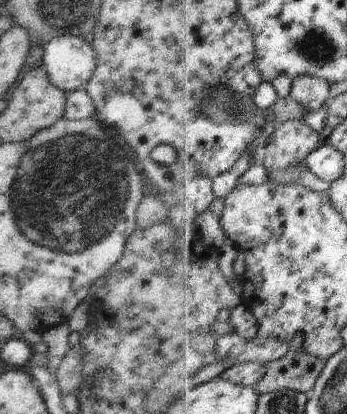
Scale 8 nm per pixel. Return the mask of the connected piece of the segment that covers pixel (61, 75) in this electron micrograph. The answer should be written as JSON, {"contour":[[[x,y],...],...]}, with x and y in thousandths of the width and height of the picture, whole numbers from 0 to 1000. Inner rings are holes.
{"contour":[[[164,87],[130,106],[124,162],[153,205],[202,225],[262,191],[277,123],[239,87]]]}

